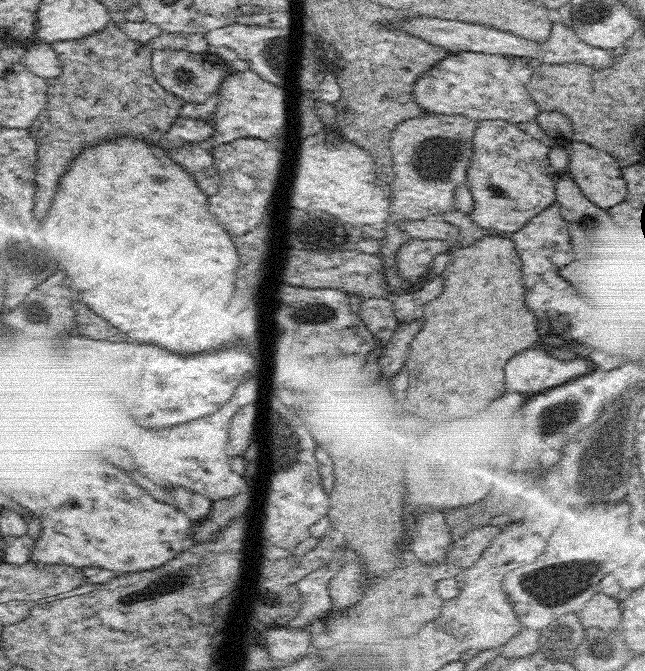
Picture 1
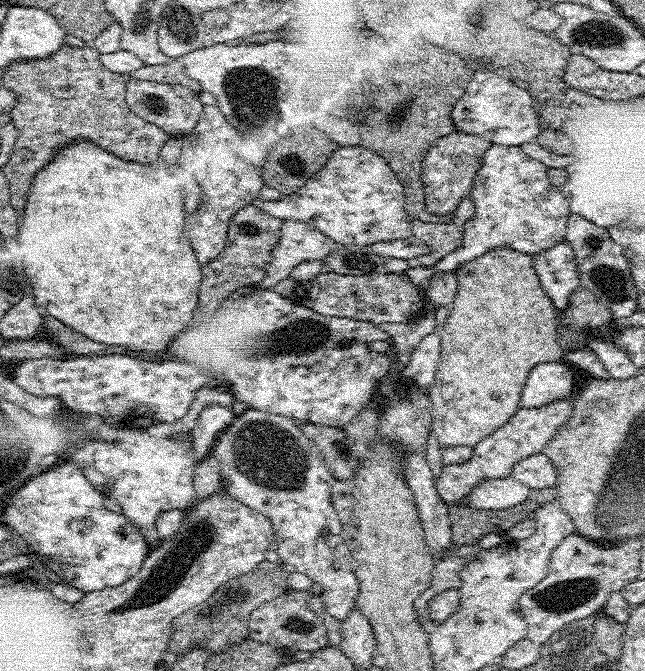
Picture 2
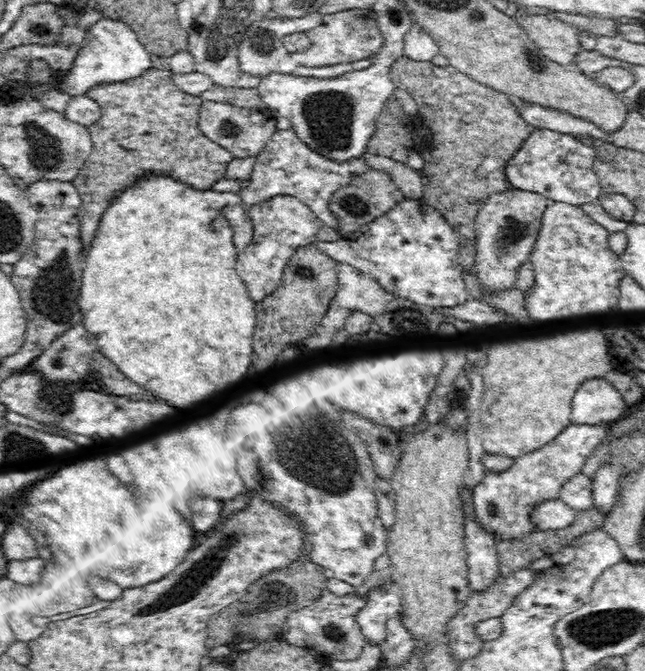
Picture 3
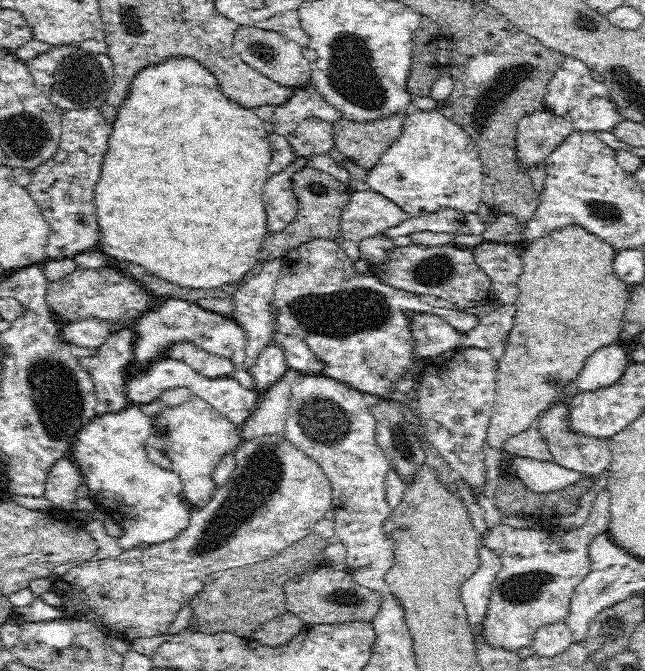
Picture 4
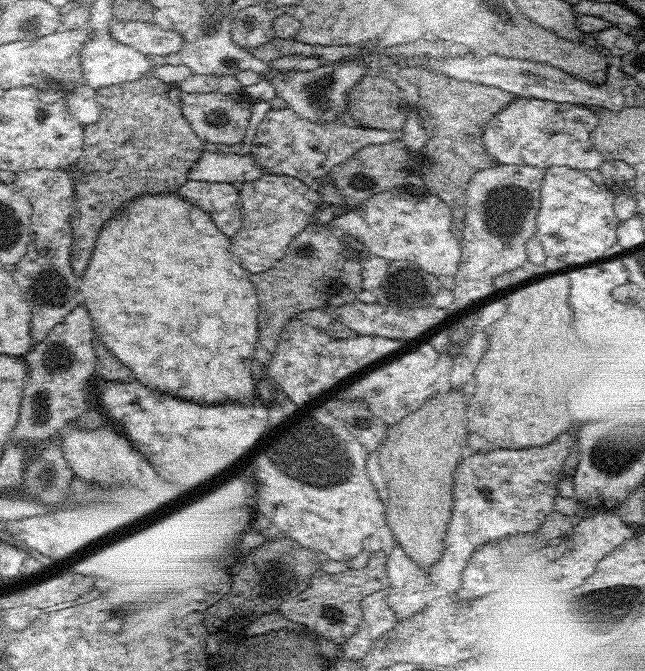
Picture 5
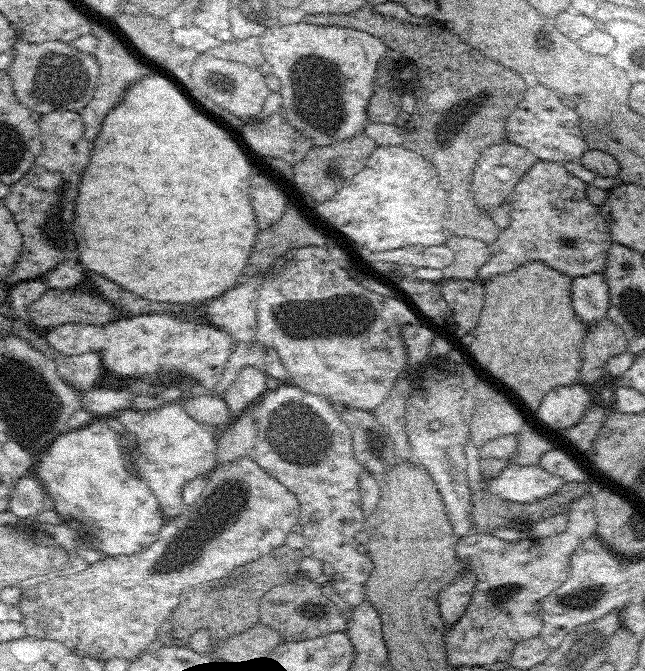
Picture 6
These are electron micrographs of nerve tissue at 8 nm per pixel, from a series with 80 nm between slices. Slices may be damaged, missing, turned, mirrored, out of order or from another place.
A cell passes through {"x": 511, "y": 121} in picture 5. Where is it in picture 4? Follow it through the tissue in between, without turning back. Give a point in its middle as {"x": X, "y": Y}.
{"x": 573, "y": 93}

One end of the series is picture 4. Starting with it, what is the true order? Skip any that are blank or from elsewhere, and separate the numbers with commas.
4, 6, 2, 3, 1, 5

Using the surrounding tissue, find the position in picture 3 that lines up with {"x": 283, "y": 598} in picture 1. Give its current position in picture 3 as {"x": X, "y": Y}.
{"x": 343, "y": 632}

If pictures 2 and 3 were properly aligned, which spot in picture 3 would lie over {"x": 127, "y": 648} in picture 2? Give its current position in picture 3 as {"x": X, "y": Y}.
{"x": 165, "y": 647}

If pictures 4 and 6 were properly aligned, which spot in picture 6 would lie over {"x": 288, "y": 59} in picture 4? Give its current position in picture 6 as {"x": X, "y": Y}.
{"x": 252, "y": 88}

